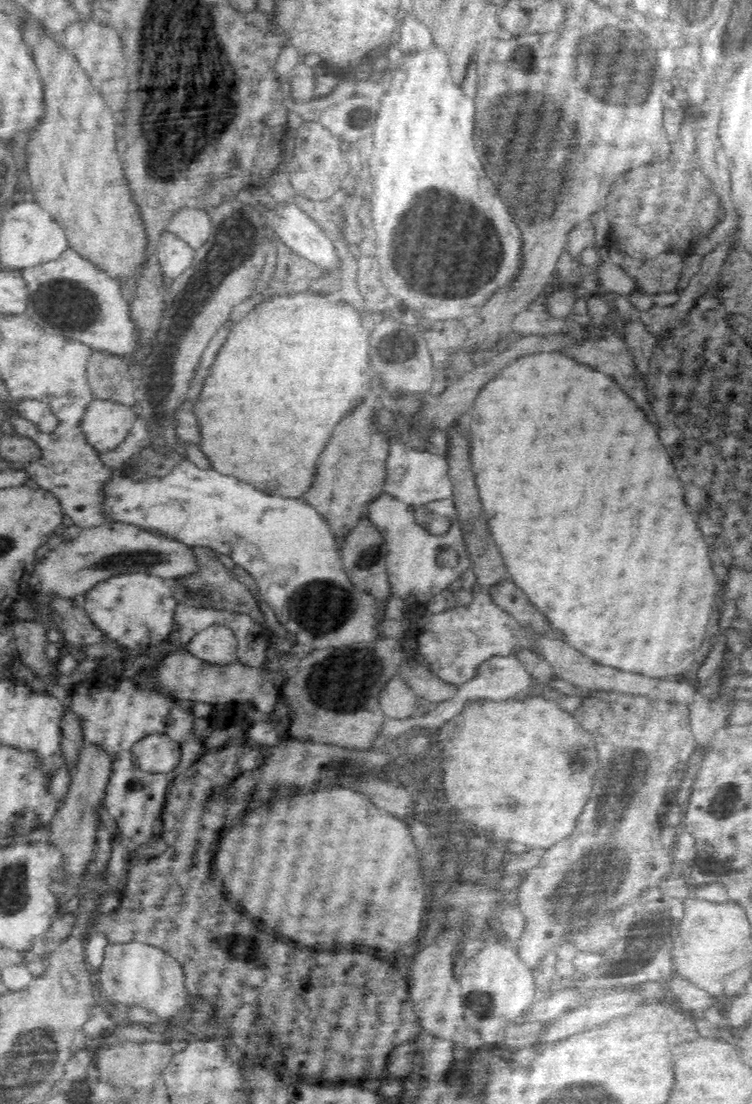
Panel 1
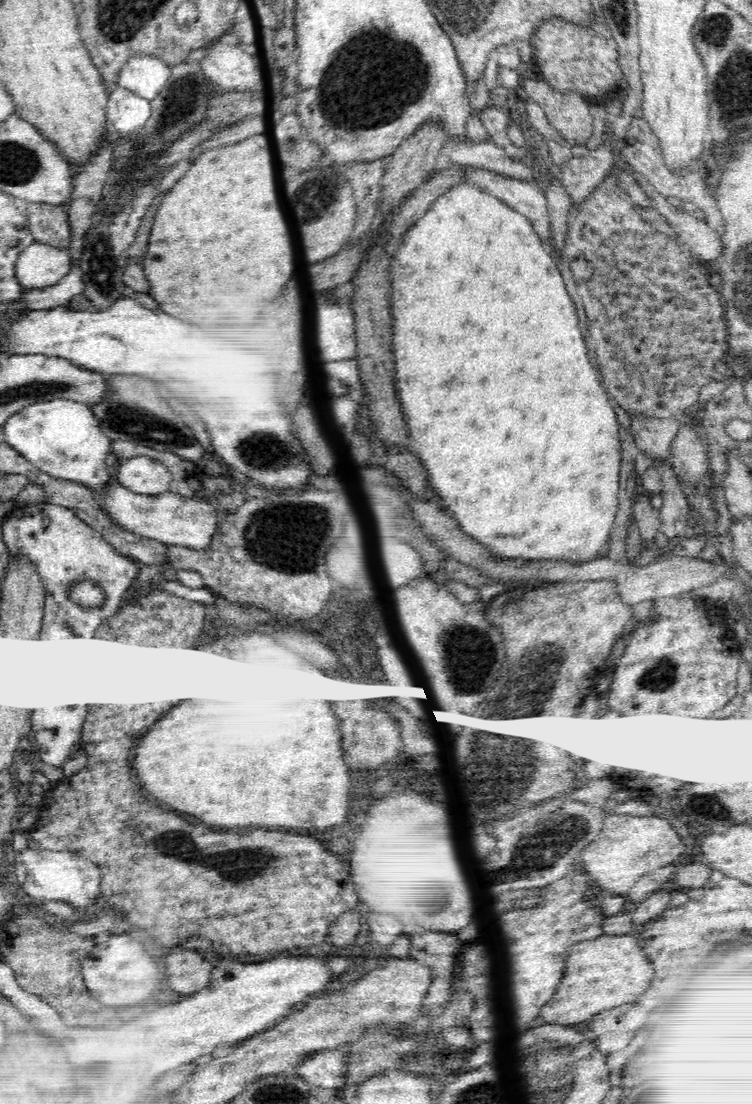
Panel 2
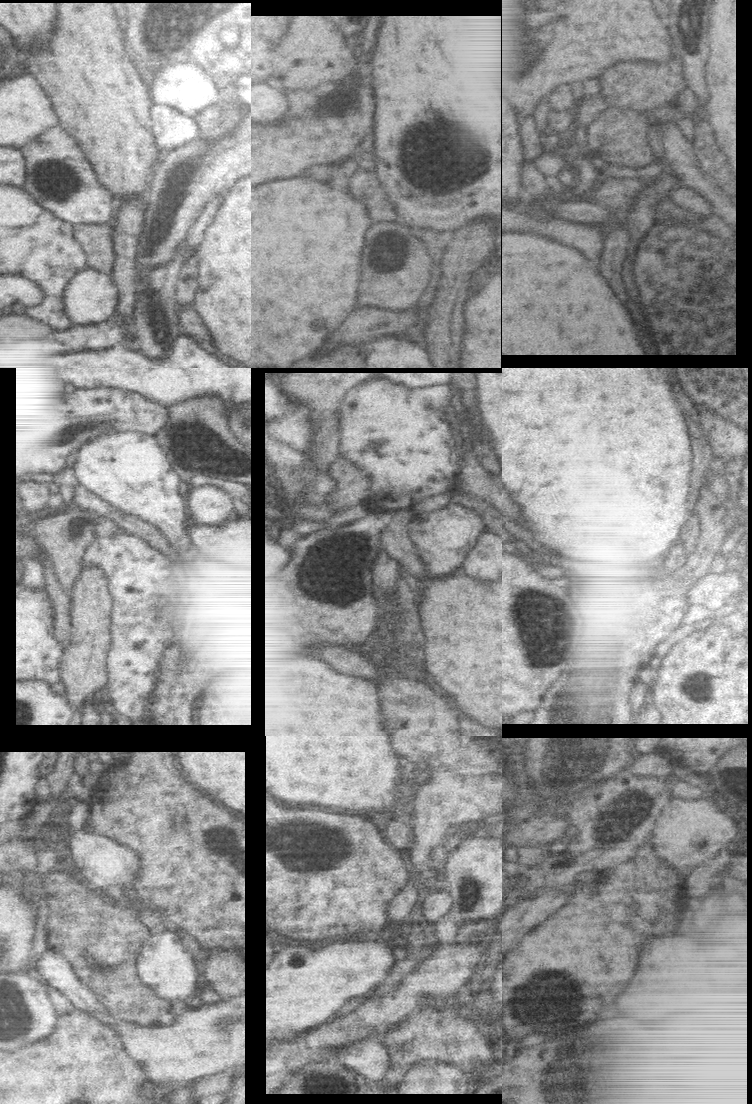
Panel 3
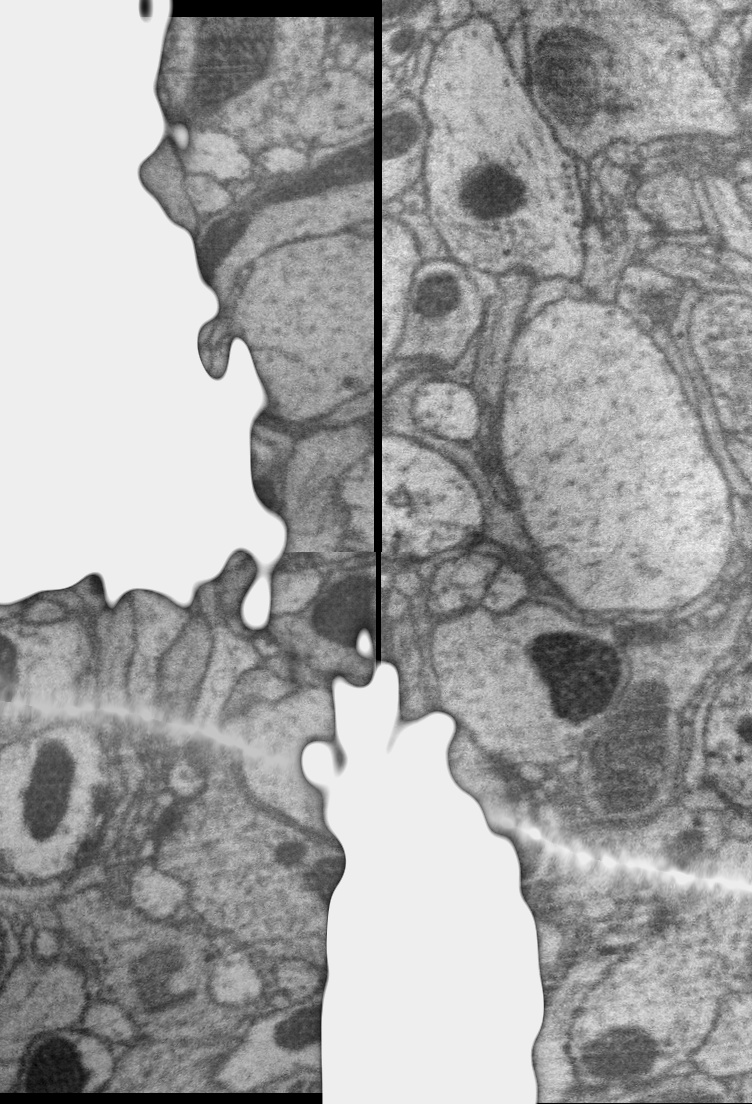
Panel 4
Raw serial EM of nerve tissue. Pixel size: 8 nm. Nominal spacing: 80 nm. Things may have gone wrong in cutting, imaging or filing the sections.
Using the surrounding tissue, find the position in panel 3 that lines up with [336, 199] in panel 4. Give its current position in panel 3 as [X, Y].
[304, 141]

